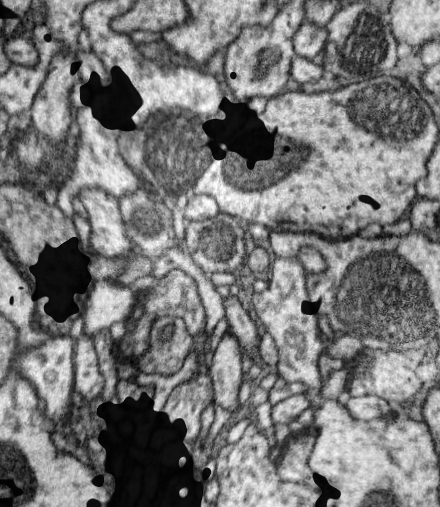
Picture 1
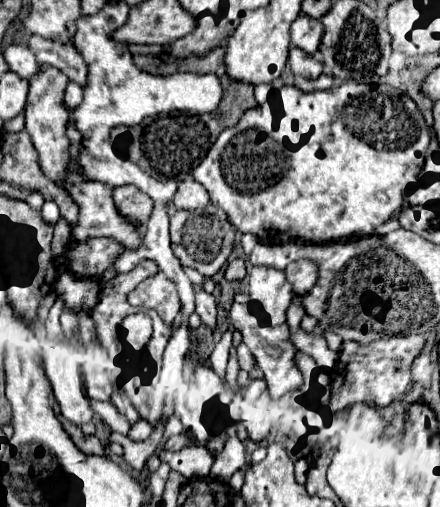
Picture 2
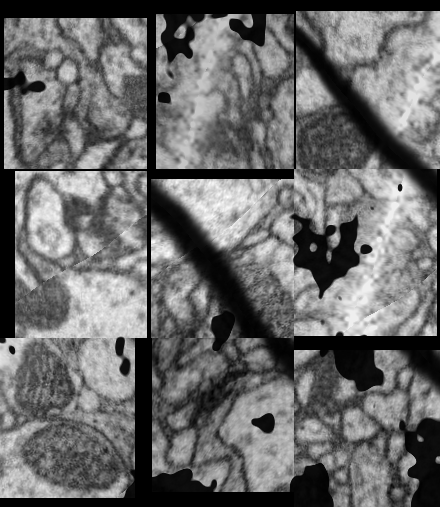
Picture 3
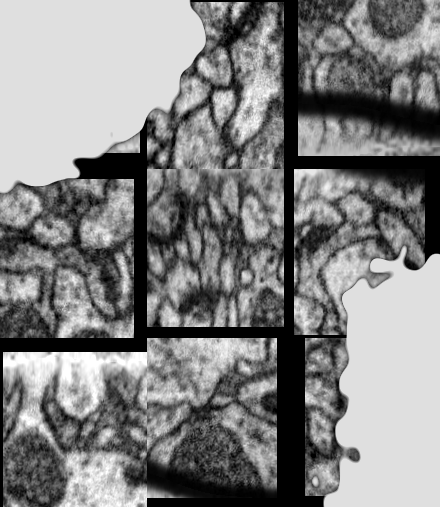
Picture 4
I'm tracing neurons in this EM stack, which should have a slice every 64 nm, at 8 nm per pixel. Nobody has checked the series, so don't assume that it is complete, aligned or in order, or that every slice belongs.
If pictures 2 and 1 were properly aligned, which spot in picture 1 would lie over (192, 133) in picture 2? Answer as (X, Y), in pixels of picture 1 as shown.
(196, 138)

